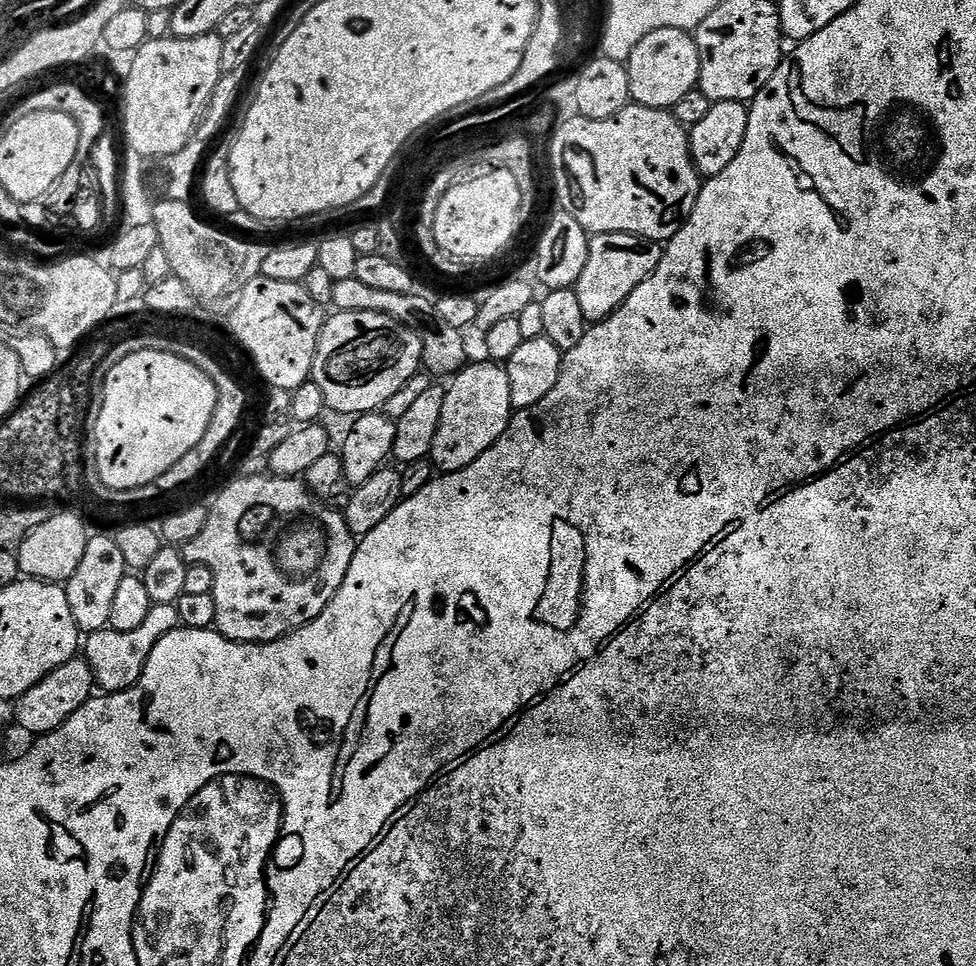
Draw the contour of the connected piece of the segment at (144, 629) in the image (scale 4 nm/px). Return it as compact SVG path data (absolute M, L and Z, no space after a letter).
M153 604L150 614L142 621L142 626L135 630L119 632L107 627L97 632L87 633L82 644L82 658L90 666L96 679L96 688L101 693L121 692L138 682L142 678L142 670L146 666L146 658L150 658L150 650L166 638L176 628L181 627L178 610L175 604Z

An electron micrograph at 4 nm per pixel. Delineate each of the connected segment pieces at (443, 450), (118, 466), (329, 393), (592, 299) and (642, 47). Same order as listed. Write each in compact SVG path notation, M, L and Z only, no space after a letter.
M500 362L483 363L469 363L451 377L447 385L446 402L442 402L442 422L438 422L438 434L434 434L430 457L441 473L462 470L486 454L486 450L502 438L514 415L507 367Z
M142 350L122 358L108 372L102 385L100 413L94 416L94 439L96 442L96 465L102 482L114 490L134 490L154 484L174 462L186 458L202 434L210 426L216 409L217 393L214 382L194 362L186 362L162 350Z
M333 311L325 319L324 329L320 332L318 338L318 346L314 354L314 362L312 363L311 379L318 386L318 390L322 390L322 398L324 399L325 409L336 412L341 412L344 416L352 416L351 418L359 417L366 412L375 412L383 409L386 402L390 402L390 398L394 398L394 394L398 394L398 390L402 390L402 386L406 386L406 382L410 382L410 378L418 375L422 368L422 342L420 341L419 331L407 328L404 324L399 324L401 321L394 316L386 314L378 314L377 312L337 312Z
M598 232L589 239L589 257L582 269L581 277L574 285L582 314L589 322L605 320L620 309L622 302L654 274L658 262L664 257L664 244L654 240L644 240L641 236L625 232Z
M663 28L646 34L626 62L632 100L647 108L671 110L681 98L686 98L700 82L700 55L696 37L683 28Z

